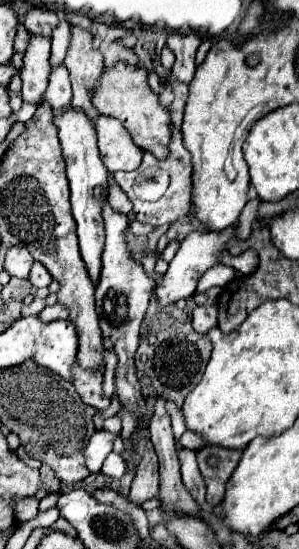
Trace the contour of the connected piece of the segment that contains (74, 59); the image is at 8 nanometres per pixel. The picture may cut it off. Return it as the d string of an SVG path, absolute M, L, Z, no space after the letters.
M71 26L71 42L67 48L65 66L71 74L73 106L85 110L87 116L95 122L99 112L95 112L91 104L91 92L95 90L103 72L103 54L93 48L91 32L79 26Z

